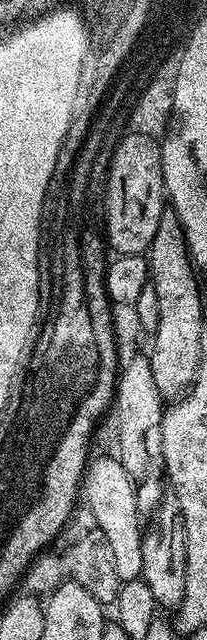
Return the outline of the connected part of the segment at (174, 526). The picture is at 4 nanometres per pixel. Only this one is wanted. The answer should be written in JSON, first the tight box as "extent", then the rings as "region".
{"extent":[140,492,186,610],"region":[[[165,492],[161,503],[151,514],[146,528],[143,530],[142,571],[140,577],[150,587],[150,592],[161,610],[175,610],[182,603],[182,595],[186,591],[186,535],[184,520],[178,507],[178,499],[172,492]]]}

